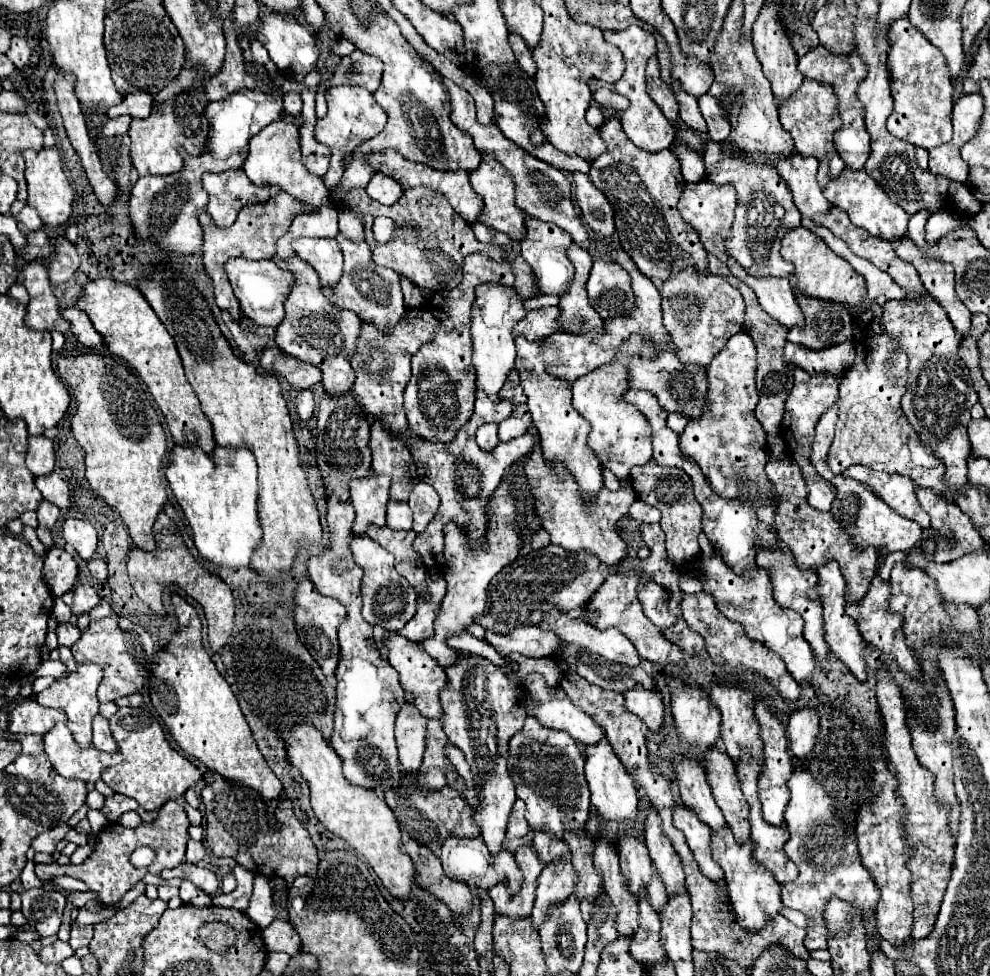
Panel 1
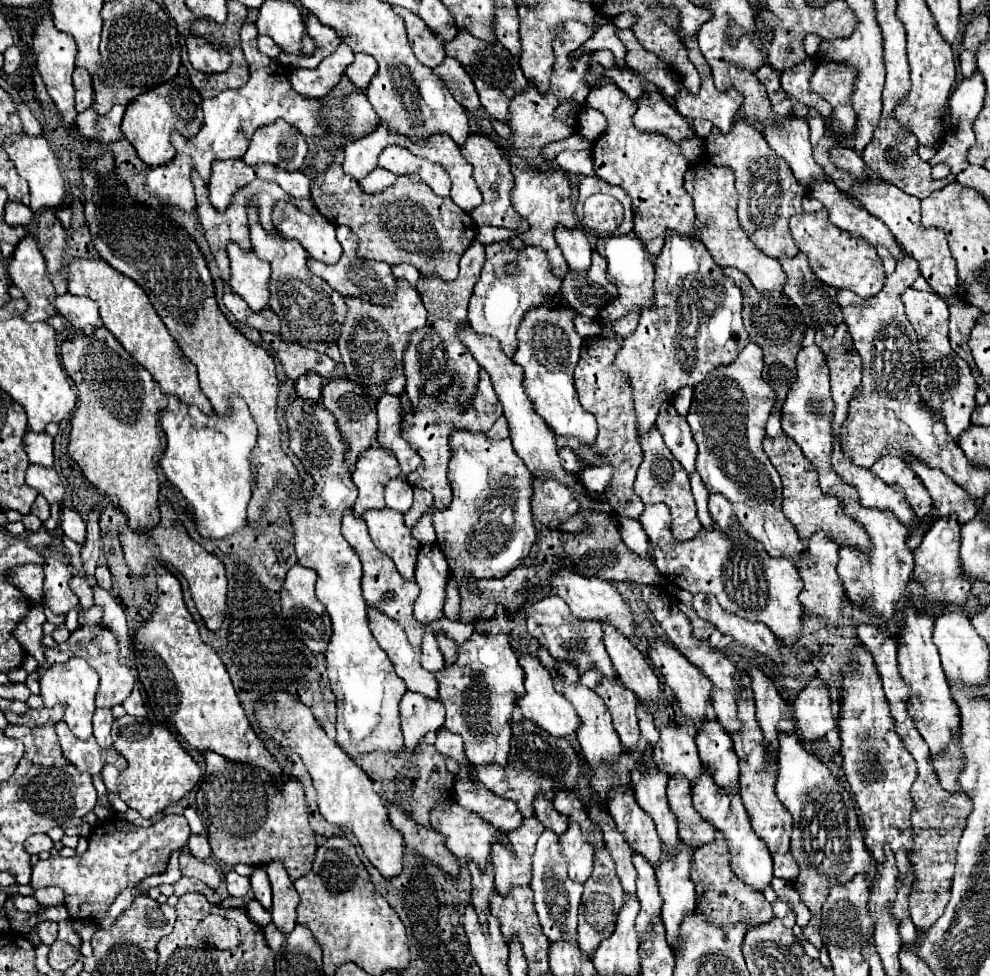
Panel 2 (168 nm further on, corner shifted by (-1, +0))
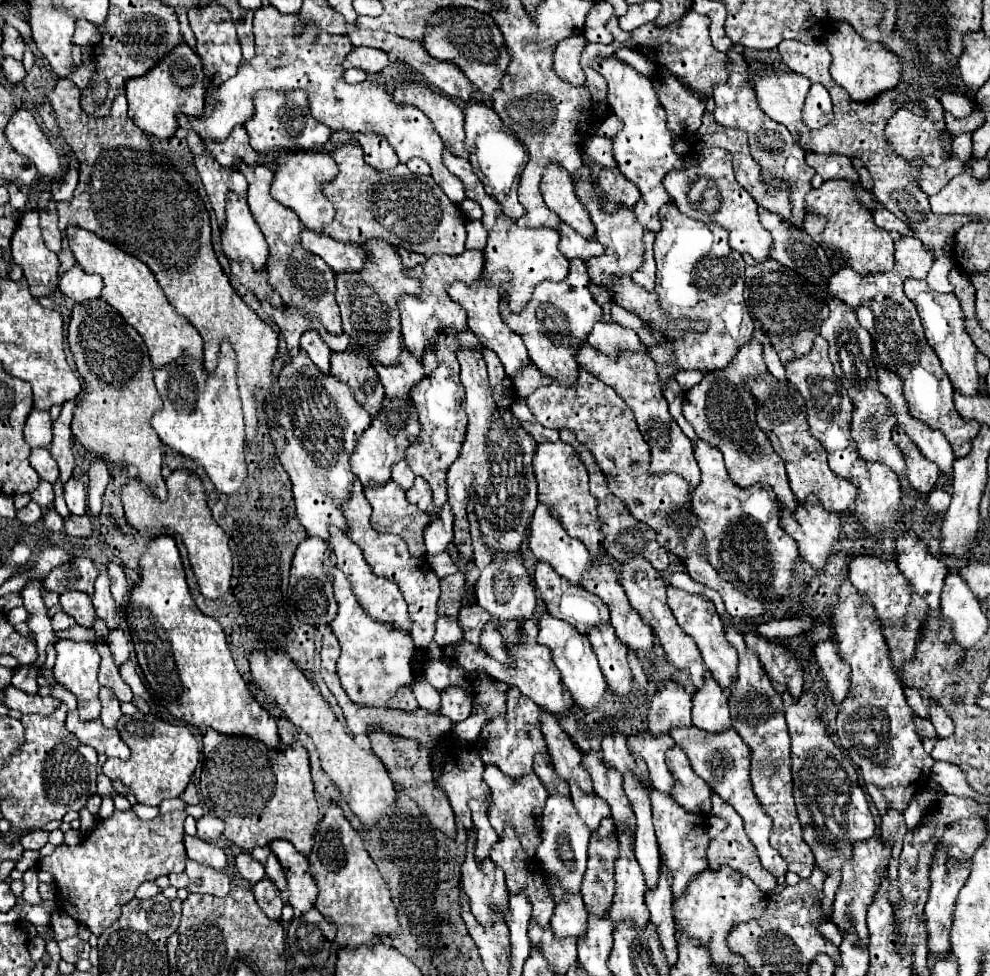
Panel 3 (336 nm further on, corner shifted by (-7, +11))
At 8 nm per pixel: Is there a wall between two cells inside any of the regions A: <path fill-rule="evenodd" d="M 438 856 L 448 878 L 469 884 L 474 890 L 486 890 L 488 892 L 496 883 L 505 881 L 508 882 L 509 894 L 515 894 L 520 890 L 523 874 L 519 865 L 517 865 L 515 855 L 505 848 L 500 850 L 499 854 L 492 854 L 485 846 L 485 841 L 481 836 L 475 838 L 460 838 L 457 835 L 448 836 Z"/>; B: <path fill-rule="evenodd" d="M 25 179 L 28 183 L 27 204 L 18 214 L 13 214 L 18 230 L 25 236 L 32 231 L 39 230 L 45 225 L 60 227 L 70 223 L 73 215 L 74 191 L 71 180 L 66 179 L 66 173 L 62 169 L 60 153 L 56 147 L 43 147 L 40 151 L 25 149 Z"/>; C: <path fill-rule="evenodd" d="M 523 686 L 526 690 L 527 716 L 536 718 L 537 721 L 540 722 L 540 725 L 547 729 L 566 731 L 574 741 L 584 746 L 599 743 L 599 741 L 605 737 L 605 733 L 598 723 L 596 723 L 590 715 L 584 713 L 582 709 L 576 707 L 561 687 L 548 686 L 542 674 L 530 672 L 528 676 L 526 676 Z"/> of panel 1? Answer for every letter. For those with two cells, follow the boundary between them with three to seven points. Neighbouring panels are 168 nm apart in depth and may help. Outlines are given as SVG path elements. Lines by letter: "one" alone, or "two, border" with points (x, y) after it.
A: one
B: two, border (27, 205), (36, 211), (43, 225)
C: one

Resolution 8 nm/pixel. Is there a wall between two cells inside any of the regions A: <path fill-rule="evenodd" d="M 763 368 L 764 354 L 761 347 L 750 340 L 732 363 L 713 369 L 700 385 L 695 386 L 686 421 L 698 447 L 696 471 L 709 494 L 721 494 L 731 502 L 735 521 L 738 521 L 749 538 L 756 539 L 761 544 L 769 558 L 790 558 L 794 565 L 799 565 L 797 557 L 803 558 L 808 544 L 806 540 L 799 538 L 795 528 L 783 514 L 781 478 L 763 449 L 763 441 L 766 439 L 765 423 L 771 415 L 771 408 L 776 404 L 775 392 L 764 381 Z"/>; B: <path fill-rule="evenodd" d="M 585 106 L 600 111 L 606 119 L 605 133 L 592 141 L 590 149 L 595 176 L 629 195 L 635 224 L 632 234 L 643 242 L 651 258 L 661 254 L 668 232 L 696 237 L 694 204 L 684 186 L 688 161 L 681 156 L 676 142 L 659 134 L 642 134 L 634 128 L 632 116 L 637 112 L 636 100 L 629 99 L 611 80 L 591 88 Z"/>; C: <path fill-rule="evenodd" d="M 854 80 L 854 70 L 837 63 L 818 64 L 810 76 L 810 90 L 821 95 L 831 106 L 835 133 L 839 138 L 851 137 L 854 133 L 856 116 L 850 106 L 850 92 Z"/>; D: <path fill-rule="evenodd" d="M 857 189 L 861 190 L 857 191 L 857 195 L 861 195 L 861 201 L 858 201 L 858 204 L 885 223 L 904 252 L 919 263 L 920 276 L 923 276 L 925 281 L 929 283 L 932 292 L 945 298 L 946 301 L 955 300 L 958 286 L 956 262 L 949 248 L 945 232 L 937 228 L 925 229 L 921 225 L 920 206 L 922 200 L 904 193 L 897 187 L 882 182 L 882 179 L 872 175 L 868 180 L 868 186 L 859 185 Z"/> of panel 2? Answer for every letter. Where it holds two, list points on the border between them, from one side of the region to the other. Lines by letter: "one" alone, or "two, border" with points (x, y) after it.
A: one
B: one
C: one
D: one

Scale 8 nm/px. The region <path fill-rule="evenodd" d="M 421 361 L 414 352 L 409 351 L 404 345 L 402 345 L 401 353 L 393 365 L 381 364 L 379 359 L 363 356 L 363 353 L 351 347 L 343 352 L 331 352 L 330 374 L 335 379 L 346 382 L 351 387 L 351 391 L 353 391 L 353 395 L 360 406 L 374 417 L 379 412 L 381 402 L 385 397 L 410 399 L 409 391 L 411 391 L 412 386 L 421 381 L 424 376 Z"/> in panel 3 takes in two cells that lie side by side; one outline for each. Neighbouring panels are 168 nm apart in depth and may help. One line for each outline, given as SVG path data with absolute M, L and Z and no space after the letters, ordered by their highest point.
M404 345L393 365L381 364L375 357L369 359L384 386L386 397L389 398L410 399L409 391L412 386L421 381L424 376L422 360Z
M352 347L343 352L331 352L330 374L351 387L355 399L368 414L377 415L386 394L368 357Z

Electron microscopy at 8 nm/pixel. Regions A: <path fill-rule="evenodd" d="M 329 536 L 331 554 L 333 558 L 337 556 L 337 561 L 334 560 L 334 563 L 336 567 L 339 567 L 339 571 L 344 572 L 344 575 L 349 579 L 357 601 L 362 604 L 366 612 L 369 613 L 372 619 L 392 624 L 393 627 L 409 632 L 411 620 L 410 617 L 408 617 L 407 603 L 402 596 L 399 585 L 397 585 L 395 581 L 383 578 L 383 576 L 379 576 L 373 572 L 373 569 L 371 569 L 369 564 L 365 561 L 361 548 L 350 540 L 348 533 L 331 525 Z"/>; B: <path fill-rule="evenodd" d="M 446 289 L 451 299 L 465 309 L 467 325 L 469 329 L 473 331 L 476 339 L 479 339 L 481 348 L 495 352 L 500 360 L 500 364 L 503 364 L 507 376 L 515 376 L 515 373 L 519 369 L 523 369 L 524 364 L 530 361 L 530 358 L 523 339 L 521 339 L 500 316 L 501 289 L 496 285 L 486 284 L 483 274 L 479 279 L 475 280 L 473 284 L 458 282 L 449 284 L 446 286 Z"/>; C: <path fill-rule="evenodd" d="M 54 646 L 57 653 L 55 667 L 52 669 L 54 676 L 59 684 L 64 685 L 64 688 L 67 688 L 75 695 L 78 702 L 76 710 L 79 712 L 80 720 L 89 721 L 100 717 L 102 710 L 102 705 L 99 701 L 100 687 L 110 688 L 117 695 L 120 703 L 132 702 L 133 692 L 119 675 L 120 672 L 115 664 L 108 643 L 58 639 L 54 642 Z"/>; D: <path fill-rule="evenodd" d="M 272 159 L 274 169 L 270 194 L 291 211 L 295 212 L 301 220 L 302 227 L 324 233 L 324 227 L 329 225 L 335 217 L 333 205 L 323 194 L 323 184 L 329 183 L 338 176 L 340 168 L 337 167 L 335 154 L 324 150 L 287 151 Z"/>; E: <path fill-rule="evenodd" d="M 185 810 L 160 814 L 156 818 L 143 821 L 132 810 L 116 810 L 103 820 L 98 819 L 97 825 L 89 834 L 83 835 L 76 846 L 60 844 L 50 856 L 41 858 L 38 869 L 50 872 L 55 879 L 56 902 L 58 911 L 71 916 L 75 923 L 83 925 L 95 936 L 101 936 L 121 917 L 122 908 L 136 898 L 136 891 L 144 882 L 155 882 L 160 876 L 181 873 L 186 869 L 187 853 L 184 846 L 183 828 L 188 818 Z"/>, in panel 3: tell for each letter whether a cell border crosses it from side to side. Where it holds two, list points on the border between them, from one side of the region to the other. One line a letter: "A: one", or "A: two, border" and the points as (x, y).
A: one
B: one
C: two, border (96, 643), (96, 651), (99, 656), (96, 677), (100, 686)
D: one
E: one

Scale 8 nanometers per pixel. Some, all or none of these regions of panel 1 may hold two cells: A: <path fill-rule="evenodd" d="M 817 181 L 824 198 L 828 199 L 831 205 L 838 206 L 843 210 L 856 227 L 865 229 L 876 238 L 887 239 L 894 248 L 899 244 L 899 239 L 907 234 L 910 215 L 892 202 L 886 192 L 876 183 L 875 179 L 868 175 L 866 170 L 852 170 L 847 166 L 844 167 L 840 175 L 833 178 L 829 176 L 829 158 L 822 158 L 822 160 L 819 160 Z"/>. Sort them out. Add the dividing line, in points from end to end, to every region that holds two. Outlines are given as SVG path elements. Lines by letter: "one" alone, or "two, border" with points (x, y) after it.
A: one

